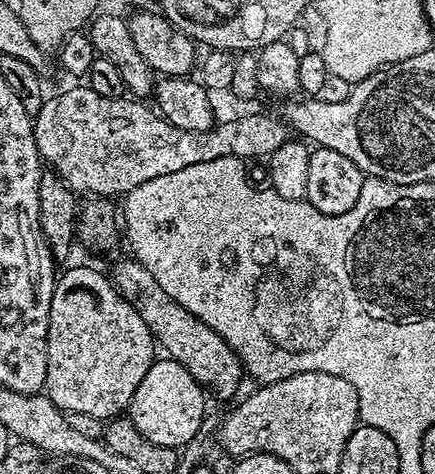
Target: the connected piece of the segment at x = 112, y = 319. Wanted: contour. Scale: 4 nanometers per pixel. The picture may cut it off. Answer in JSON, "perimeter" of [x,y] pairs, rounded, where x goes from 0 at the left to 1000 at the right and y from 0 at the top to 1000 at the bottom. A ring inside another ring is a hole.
{"perimeter":[[[166,563],[156,574],[140,578],[129,593],[124,627],[115,635],[115,686],[110,688],[110,751],[106,753],[106,804],[101,825],[108,838],[149,871],[198,871],[205,880],[225,880],[241,888],[283,878],[292,869],[299,846],[308,838],[308,821],[317,821],[326,795],[336,795],[336,778],[354,764],[363,749],[363,726],[345,703],[336,677],[299,641],[267,616],[267,603],[257,599],[255,586],[211,563]]]}

